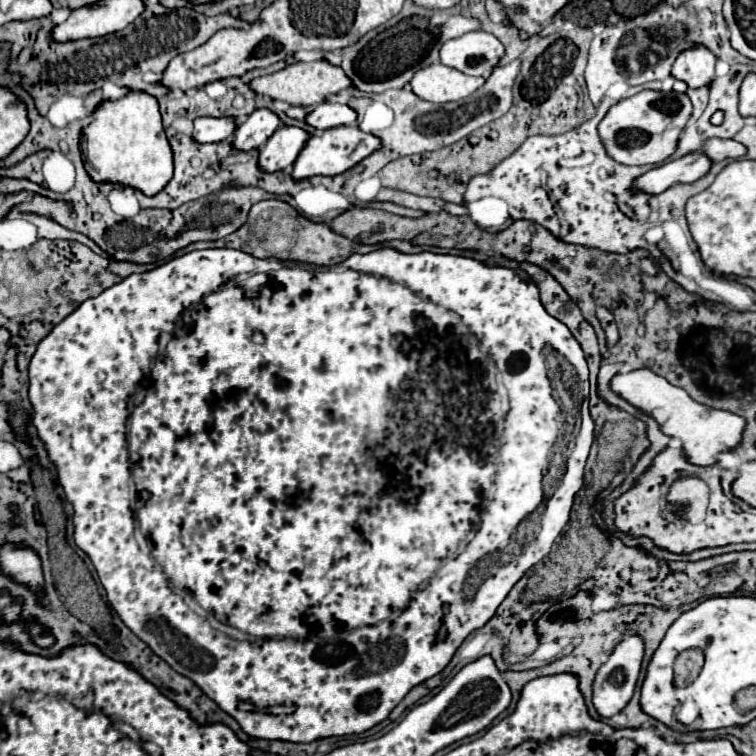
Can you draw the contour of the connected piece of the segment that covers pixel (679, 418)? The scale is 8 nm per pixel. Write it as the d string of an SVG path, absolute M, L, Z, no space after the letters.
M649 368L617 374L611 382L611 388L639 410L651 414L661 424L661 430L665 434L679 438L683 442L683 452L691 464L713 466L719 454L739 448L739 442L743 440L745 418L727 410L715 410L695 402L683 388L673 386Z

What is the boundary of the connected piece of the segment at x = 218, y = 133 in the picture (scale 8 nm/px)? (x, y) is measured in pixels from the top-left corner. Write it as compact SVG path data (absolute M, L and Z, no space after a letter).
M201 116L195 120L195 130L193 138L201 144L205 142L221 142L231 138L235 132L237 122L233 116L221 116L221 118L211 118L211 116Z

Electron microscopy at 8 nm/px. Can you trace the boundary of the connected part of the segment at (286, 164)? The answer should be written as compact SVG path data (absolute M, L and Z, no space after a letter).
M279 126L267 140L263 152L259 154L259 166L265 172L289 170L299 156L299 150L307 144L309 134L297 126Z

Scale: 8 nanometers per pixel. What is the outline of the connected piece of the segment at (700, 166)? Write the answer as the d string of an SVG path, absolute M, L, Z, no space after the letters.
M691 152L679 160L665 162L663 166L657 166L657 168L649 170L647 174L639 176L633 182L633 188L641 190L641 192L649 192L649 194L659 194L673 184L695 182L695 180L703 178L709 172L711 164L713 162L707 162L707 158L703 158L703 154Z

